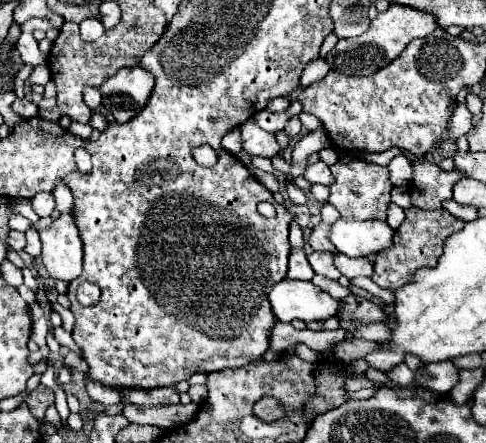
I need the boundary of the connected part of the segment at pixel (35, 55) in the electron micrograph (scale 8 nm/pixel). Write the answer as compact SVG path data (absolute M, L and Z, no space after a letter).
M31 18L22 24L22 34L20 34L20 40L16 44L20 56L22 56L22 62L28 62L32 66L38 66L38 64L46 64L46 56L38 50L38 42L33 36L35 27L47 27L52 25L47 19Z

